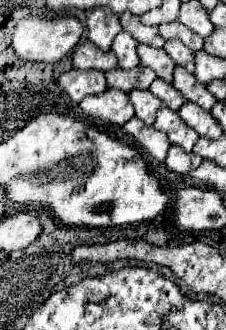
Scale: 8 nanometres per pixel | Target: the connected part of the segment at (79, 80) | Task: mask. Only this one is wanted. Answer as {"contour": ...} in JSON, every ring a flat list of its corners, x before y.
{"contour":[[71,69,59,75,59,85,63,87,63,91,67,91,67,95,75,103,79,103,85,95,99,95,107,89,103,71,95,71,95,69,87,69,87,71]]}

